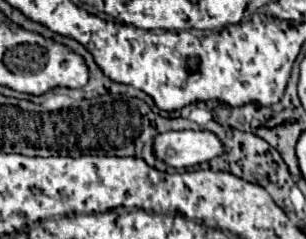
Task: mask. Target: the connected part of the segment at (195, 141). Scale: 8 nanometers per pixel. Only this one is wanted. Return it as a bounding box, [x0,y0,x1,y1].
[153,131,227,169]

